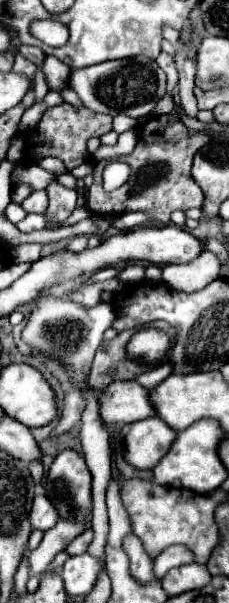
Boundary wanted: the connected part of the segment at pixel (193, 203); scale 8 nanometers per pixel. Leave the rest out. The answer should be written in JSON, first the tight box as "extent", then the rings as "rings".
{"extent":[88,114,210,222],"rings":[[[168,114],[162,118],[150,118],[140,126],[140,136],[136,142],[134,152],[124,156],[114,156],[112,160],[126,162],[132,168],[128,182],[124,182],[114,192],[102,190],[102,170],[110,160],[98,160],[94,170],[94,184],[88,188],[88,208],[96,214],[122,214],[122,212],[136,212],[144,210],[152,216],[152,220],[170,222],[170,214],[174,210],[190,210],[202,208],[204,194],[198,184],[190,176],[190,166],[194,154],[210,142],[210,136],[204,132],[190,134],[188,128],[180,120],[172,120]]]}

